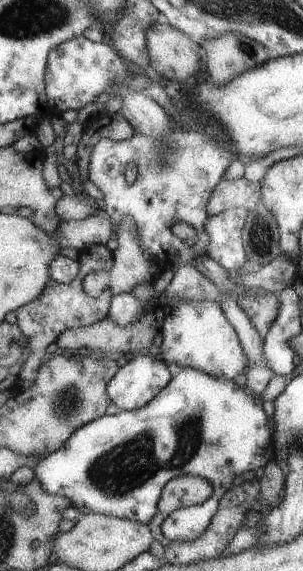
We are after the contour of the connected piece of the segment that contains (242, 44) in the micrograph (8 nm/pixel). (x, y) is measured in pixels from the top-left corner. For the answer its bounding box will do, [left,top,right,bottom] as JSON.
[201,34,269,86]

